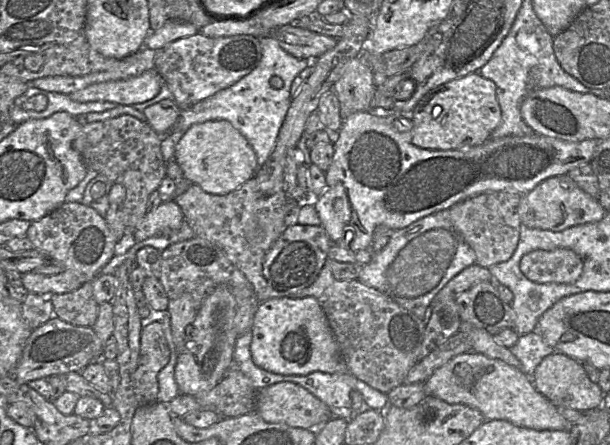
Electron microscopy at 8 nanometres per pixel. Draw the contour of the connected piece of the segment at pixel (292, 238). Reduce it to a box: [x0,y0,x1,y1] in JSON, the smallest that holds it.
[263,225,330,293]

